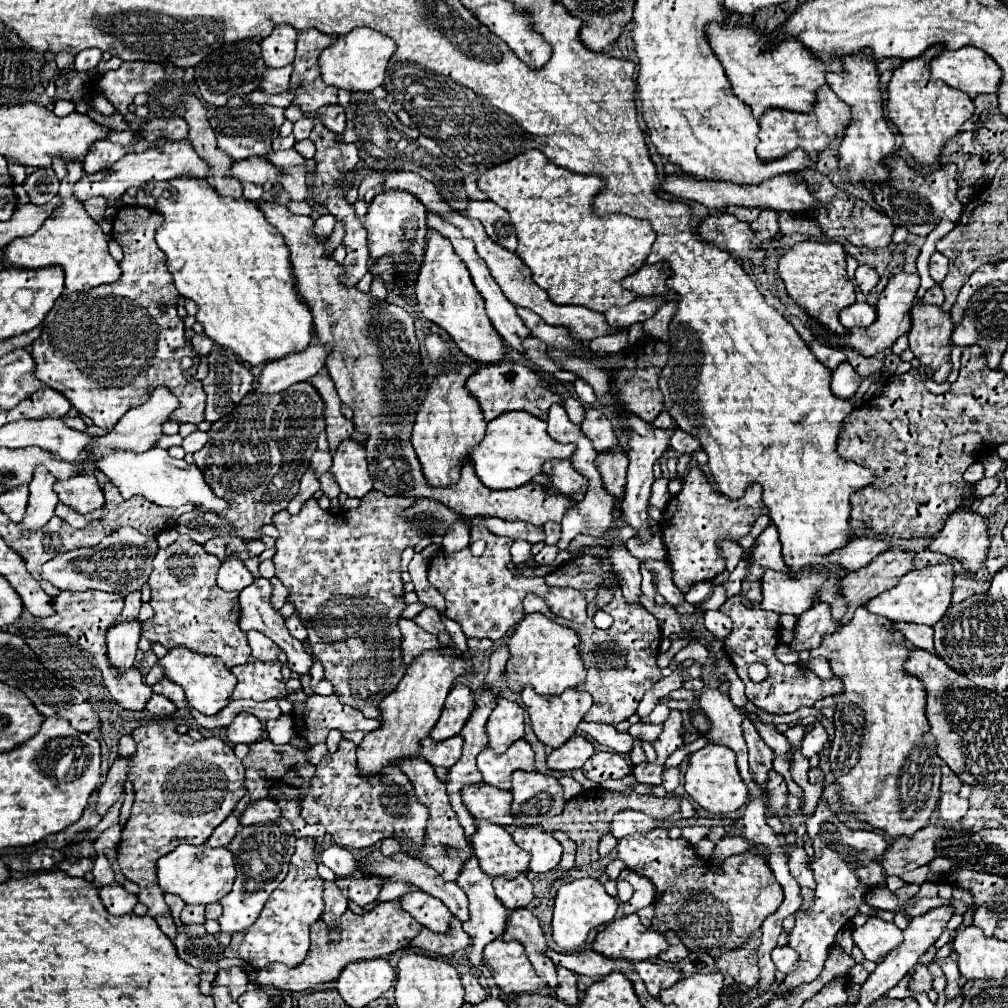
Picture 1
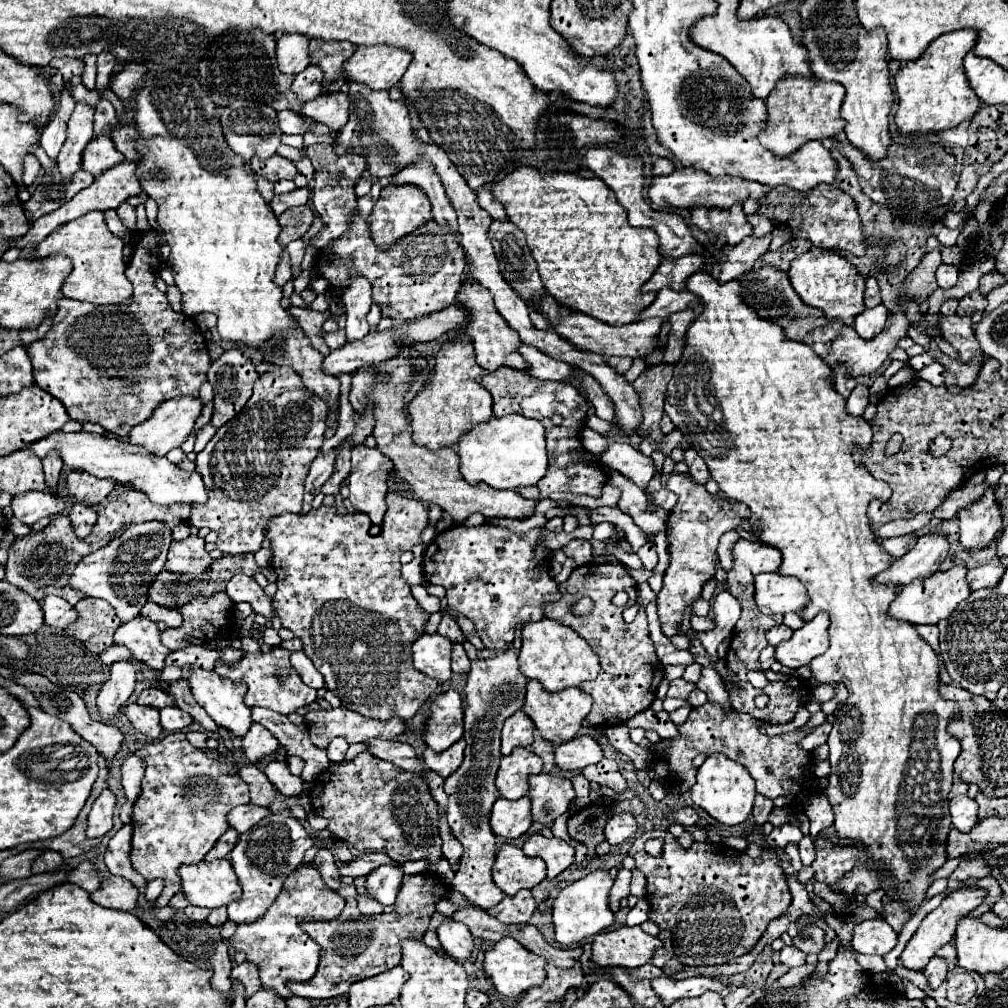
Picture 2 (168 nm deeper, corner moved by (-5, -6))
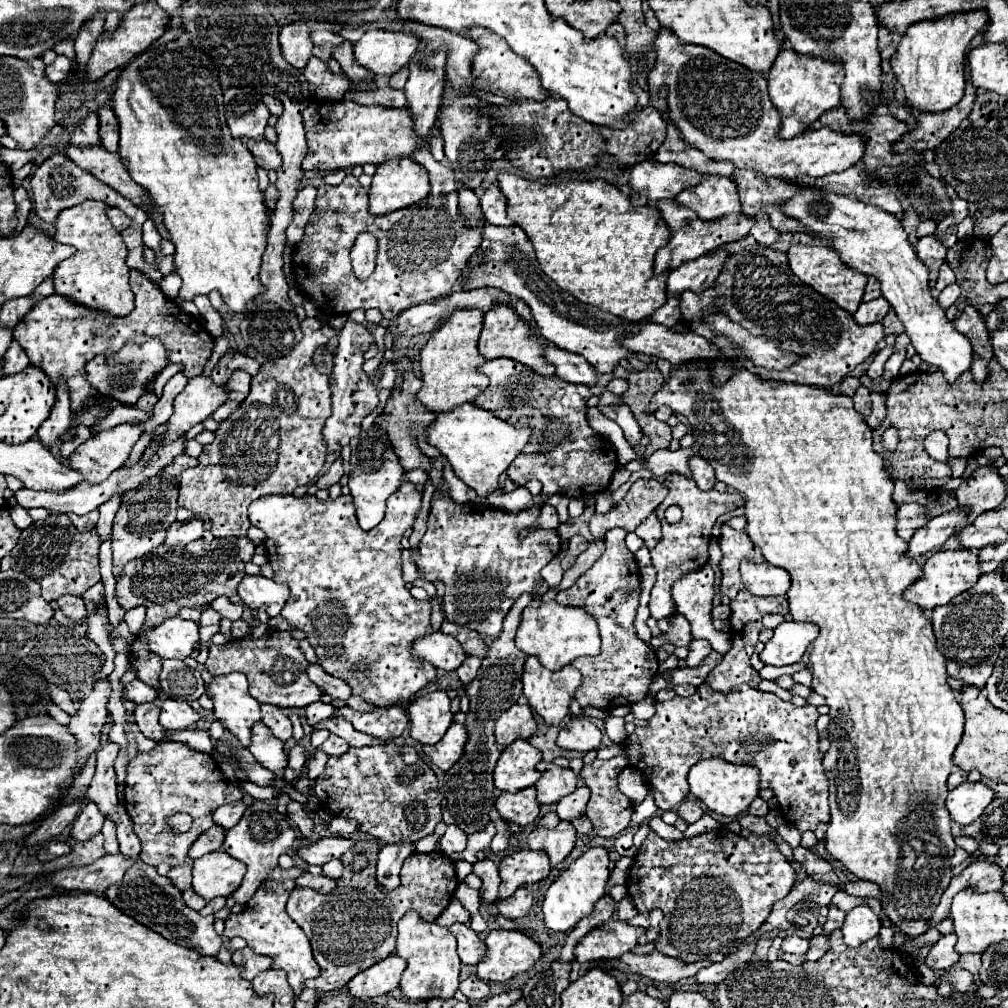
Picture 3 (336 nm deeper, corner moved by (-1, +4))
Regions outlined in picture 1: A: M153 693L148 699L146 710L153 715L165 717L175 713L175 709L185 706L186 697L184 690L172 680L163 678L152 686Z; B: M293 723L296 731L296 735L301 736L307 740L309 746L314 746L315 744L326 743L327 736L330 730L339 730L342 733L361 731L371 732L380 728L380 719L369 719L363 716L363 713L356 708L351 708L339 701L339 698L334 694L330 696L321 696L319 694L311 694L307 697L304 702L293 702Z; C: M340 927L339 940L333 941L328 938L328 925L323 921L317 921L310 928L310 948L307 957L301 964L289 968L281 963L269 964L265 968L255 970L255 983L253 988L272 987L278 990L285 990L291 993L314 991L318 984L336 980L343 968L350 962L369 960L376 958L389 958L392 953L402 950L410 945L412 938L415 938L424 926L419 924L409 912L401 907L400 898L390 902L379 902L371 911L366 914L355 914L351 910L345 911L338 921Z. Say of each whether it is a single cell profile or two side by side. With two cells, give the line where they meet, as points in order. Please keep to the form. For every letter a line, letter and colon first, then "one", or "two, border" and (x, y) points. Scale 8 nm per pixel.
A: two, border (154, 693), (164, 695), (177, 707)
B: one
C: one

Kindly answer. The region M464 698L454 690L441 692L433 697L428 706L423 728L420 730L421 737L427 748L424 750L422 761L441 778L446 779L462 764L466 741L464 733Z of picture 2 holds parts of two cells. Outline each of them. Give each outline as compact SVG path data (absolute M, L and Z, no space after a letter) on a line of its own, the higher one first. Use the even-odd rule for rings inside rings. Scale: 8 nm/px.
M454 690L441 692L433 697L420 730L427 748L444 752L463 738L464 708L464 698Z
M460 738L444 752L436 752L431 748L426 748L422 761L429 768L429 771L435 772L441 778L446 779L462 764L465 746L466 741Z

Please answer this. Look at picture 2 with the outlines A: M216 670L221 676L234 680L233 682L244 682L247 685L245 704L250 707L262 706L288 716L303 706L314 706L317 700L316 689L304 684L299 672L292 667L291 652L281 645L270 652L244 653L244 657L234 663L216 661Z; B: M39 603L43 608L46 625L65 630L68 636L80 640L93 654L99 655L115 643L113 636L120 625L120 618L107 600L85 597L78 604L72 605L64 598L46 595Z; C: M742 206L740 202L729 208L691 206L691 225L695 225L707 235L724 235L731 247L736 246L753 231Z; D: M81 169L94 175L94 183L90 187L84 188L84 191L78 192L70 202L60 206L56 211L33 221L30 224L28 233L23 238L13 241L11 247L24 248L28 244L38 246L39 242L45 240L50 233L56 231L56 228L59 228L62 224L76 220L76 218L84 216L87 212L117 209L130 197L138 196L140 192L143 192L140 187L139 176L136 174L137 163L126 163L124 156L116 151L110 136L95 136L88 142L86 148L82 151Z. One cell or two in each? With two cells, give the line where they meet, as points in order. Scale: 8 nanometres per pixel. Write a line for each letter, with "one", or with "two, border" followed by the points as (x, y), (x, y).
A: one
B: two, border (75, 605), (74, 609), (77, 612), (77, 617), (74, 622), (64, 629)
C: one
D: two, border (124, 161), (102, 171), (95, 177)

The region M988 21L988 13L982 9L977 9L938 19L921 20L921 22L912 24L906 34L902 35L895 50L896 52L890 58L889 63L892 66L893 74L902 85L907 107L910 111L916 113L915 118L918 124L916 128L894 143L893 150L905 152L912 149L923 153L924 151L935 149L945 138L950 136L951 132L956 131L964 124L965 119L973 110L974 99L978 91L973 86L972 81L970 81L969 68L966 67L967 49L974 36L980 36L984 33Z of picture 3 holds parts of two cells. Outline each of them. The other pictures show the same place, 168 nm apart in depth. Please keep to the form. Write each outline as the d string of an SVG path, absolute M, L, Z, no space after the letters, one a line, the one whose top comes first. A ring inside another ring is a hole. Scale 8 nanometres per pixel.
M982 9L912 24L897 45L889 63L902 85L907 107L915 113L944 112L956 106L965 93L967 49L974 36L984 33L988 13Z
M965 67L965 93L960 102L944 112L916 113L917 126L902 139L894 143L893 150L905 152L912 149L923 153L935 149L940 143L964 124L970 112L973 110L977 89L970 81L969 68Z

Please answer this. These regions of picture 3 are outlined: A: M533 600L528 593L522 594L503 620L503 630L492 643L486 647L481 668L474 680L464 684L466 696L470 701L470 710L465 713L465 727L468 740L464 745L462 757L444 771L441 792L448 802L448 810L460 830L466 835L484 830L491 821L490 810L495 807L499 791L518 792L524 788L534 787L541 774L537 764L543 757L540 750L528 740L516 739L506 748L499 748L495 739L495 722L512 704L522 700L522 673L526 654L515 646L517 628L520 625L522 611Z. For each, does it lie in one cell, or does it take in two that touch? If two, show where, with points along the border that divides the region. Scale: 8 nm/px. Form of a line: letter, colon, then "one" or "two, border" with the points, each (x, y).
A: two, border (501, 749), (492, 773), (493, 783), (499, 790)

